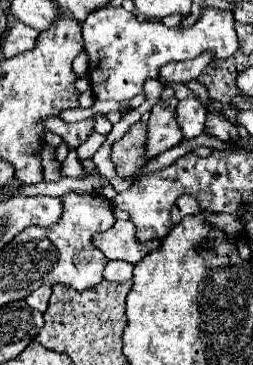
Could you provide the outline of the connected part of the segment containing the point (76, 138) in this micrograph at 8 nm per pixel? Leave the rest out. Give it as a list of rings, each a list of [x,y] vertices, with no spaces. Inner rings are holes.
[[[49,117],[43,121],[45,129],[59,135],[70,149],[84,143],[94,129],[94,121],[88,118],[75,123],[66,123],[59,117]]]

